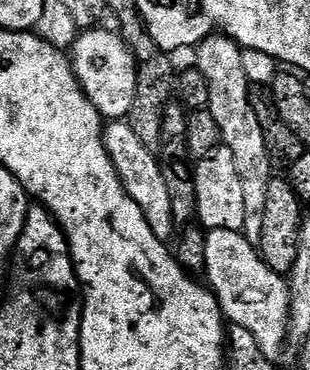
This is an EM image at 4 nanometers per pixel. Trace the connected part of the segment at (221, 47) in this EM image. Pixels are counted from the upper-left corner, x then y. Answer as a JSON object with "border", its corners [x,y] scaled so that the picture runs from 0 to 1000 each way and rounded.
{"border":[[[687,92],[632,124],[629,181],[665,208],[674,238],[671,300],[706,332],[723,400],[758,419],[758,462],[771,462],[771,497],[784,505],[784,570],[790,573],[787,635],[813,662],[839,665],[848,624],[848,559],[861,549],[861,505],[874,486],[874,438],[861,392],[848,386],[848,349],[823,300],[803,286],[810,216],[790,200],[784,138],[761,111],[726,92]]]}

